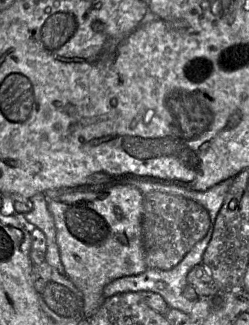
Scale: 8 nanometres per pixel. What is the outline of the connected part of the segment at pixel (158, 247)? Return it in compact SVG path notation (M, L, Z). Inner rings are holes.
M152 192L143 199L142 239L149 269L169 270L200 241L210 228L208 211L199 203L163 192Z

